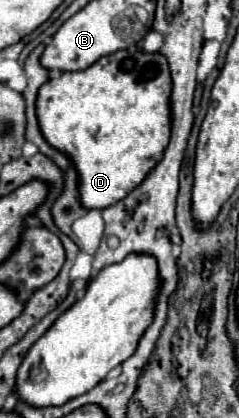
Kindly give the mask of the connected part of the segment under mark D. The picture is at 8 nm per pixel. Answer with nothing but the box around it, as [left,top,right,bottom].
[35,48,171,210]

